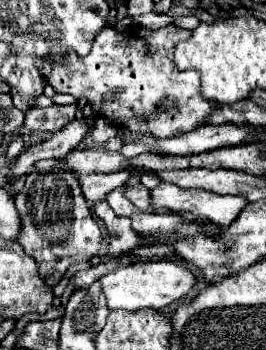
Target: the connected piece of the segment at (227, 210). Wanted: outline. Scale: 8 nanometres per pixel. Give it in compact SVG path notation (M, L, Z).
M160 182L150 190L150 206L154 210L164 208L168 212L190 212L204 216L218 226L228 226L246 204L244 198L220 196L208 190L182 190L170 182Z

